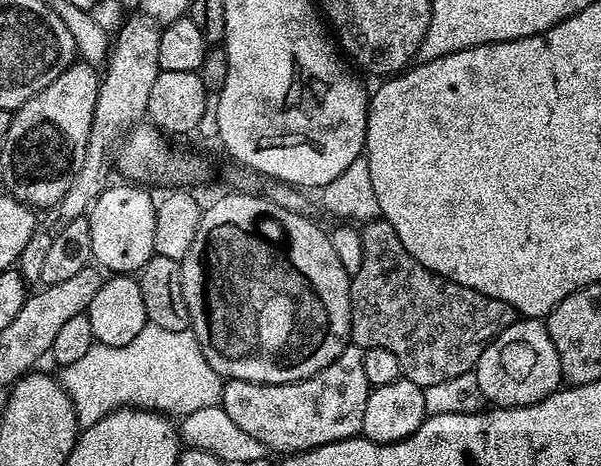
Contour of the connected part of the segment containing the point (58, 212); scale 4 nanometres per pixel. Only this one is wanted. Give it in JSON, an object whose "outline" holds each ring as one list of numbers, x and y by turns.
{"outline":[[145,17,138,19,127,18,117,28,112,39,109,56,104,64,98,84,96,109,92,129,86,146,84,165,80,165,80,173,74,178,72,189,60,197,56,205,45,208,46,215,34,224,32,237,28,237,28,245,24,245,24,253,20,253,16,269,27,284,38,285,42,283,44,273,44,260,50,252,56,237,60,237,60,229,68,225,68,221,81,219,89,212,93,202,100,192,105,191,111,182,112,164,121,142,130,134,130,128,146,119,148,109,148,92,152,89,160,70,158,65,158,36,159,28]]}

